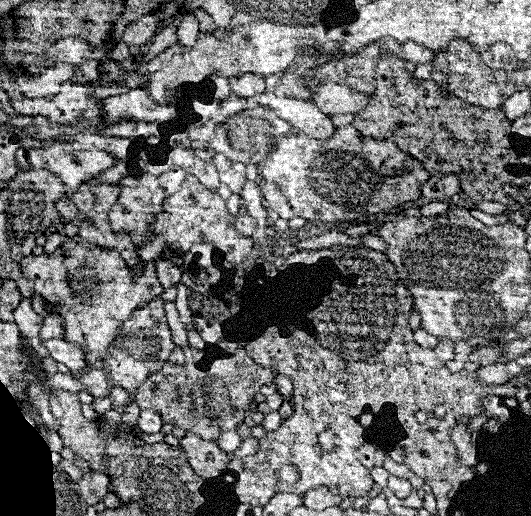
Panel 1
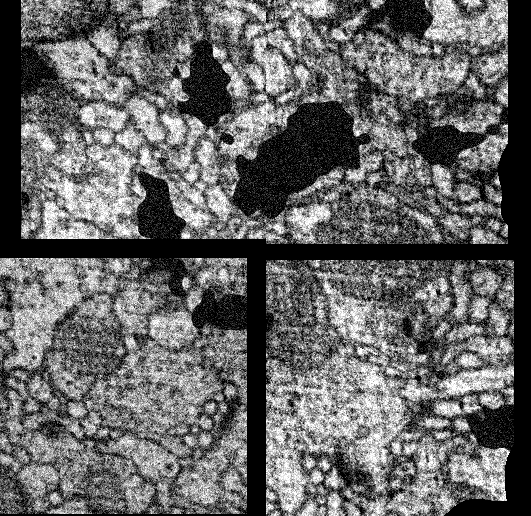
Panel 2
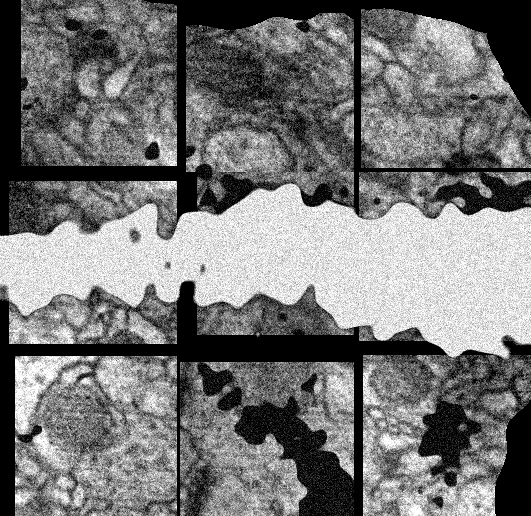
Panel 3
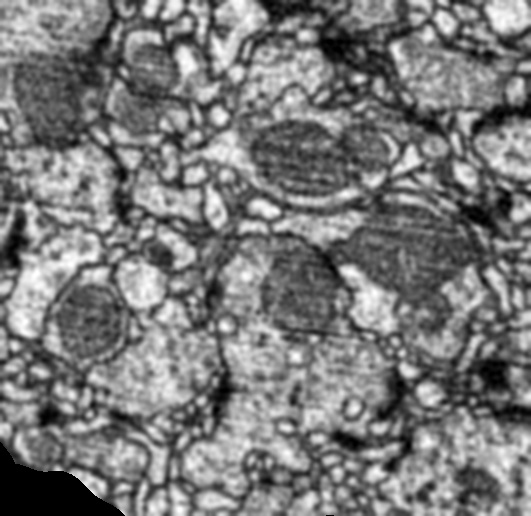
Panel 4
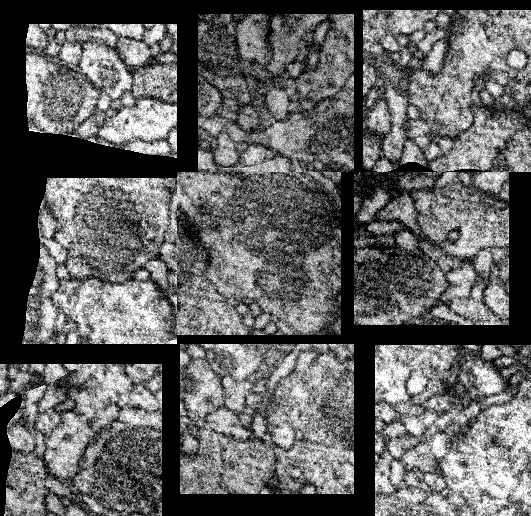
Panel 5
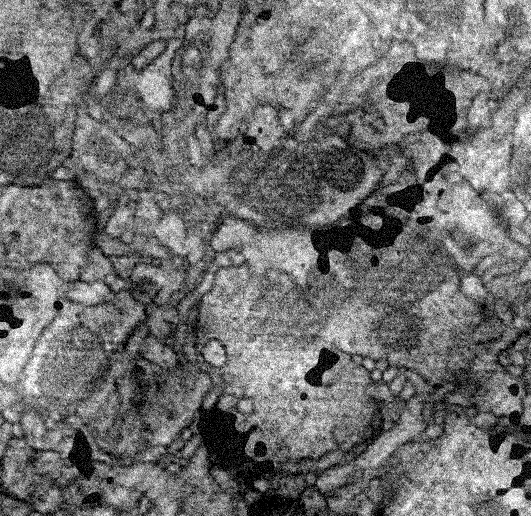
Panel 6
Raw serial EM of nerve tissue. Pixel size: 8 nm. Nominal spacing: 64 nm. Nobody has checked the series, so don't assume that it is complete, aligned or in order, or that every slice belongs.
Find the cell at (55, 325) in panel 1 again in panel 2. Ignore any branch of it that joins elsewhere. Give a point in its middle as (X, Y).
(3, 321)

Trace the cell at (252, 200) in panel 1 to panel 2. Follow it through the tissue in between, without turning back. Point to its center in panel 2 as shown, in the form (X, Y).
(206, 154)

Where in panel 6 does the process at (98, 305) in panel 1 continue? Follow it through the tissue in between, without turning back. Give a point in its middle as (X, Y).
(40, 288)

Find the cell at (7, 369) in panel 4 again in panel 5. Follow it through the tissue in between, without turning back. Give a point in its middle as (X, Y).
(53, 503)

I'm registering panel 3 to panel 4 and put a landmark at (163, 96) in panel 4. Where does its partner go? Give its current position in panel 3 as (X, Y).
(123, 188)

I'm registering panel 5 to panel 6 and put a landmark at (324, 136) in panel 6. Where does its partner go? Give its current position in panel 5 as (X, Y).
(368, 251)

